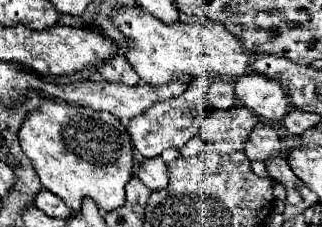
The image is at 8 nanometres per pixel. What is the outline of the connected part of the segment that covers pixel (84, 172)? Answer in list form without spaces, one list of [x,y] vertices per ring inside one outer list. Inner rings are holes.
[[[43,97],[41,105],[25,117],[19,129],[19,143],[23,153],[31,159],[33,169],[41,179],[41,185],[59,195],[69,209],[81,209],[83,197],[91,197],[103,211],[113,211],[125,203],[125,185],[133,175],[133,147],[127,129],[111,113],[95,111],[89,107],[75,107]]]

